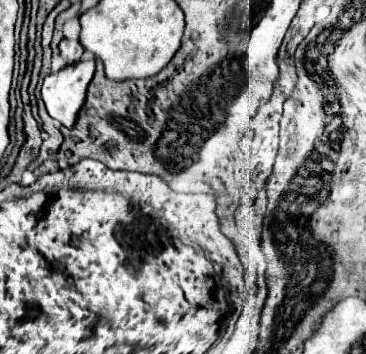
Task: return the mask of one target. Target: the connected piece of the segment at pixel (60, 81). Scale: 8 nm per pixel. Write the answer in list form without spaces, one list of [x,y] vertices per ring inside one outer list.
[[[77,61],[63,67],[57,73],[45,77],[41,87],[41,97],[45,101],[47,113],[59,121],[63,127],[71,129],[77,121],[81,107],[85,105],[87,87],[93,79],[95,61]]]

